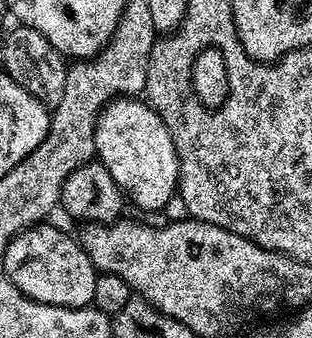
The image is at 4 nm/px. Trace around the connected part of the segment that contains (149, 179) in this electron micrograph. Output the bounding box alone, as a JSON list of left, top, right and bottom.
[102,97,179,210]

